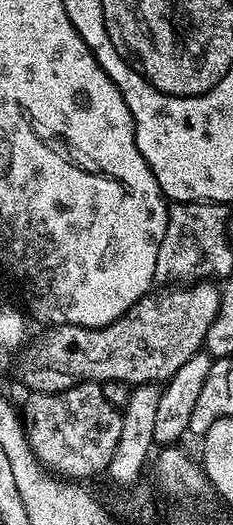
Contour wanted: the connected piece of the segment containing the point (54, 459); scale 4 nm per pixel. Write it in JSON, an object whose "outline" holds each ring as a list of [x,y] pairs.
{"outline":[[[80,382],[58,394],[33,394],[30,402],[23,406],[25,429],[29,445],[37,452],[37,458],[52,473],[65,480],[85,480],[91,474],[108,471],[111,456],[115,456],[115,444],[119,444],[122,411],[103,396],[96,382]]]}

